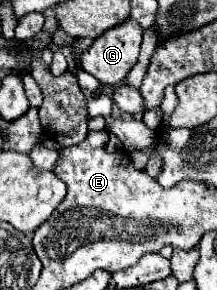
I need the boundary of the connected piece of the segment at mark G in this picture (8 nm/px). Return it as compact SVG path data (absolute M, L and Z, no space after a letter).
M127 19L125 23L121 23L121 25L117 25L117 27L109 29L109 31L105 31L83 53L83 57L81 57L83 71L89 73L89 75L93 75L103 87L119 87L119 85L123 85L127 73L133 69L133 65L139 59L141 37L143 37L143 29L139 27L139 23L135 19Z

